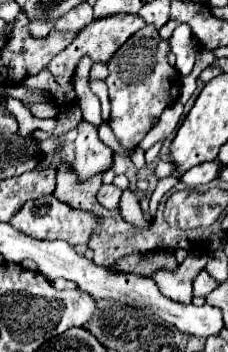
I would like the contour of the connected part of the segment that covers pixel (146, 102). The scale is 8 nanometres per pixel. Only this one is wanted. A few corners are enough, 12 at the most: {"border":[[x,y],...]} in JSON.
{"border":[[150,24],[108,60],[110,126],[134,150],[180,96]]}

